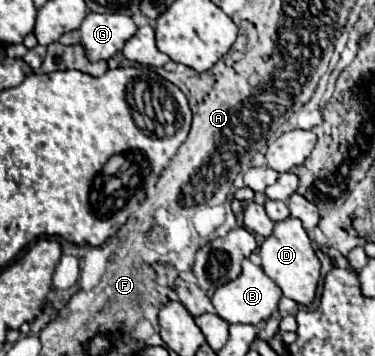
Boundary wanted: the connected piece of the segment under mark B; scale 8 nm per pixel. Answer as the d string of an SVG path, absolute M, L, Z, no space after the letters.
M250 260L242 262L242 274L236 280L230 280L228 284L220 286L214 296L212 304L216 308L216 314L224 318L230 324L260 324L262 320L268 320L276 310L278 302L282 298L282 290L264 274L264 270Z

